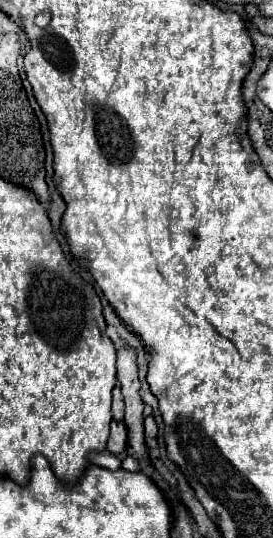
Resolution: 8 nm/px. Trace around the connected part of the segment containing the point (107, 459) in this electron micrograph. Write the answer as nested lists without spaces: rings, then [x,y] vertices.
[[[104,451],[103,453],[93,452],[91,455],[89,455],[89,459],[91,459],[92,464],[99,465],[111,470],[117,470],[121,468],[120,459],[108,451]]]

